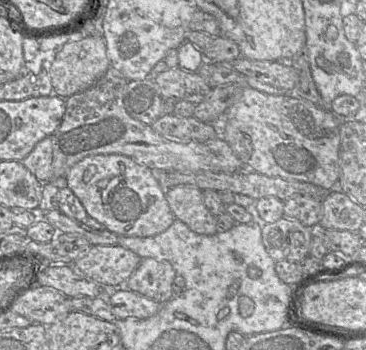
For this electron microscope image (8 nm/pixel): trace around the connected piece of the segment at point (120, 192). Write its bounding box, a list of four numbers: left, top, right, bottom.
[65,154,176,237]

